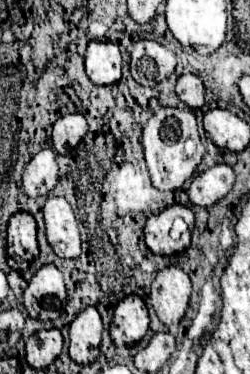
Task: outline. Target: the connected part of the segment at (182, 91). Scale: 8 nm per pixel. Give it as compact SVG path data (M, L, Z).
M183 74L177 80L177 96L189 108L201 108L205 104L205 86L201 78L195 74Z

